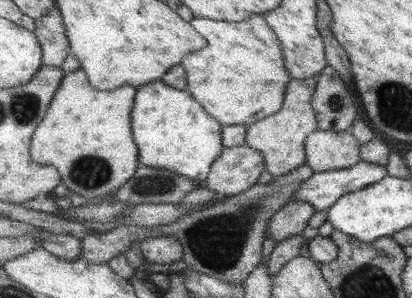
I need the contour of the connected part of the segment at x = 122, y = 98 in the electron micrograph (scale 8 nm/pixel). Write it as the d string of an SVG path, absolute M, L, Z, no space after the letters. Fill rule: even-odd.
M77 69L64 75L57 97L33 137L32 159L57 167L70 192L95 199L123 187L141 165L131 113L138 89L125 85L113 91L100 91L91 85L87 74Z

